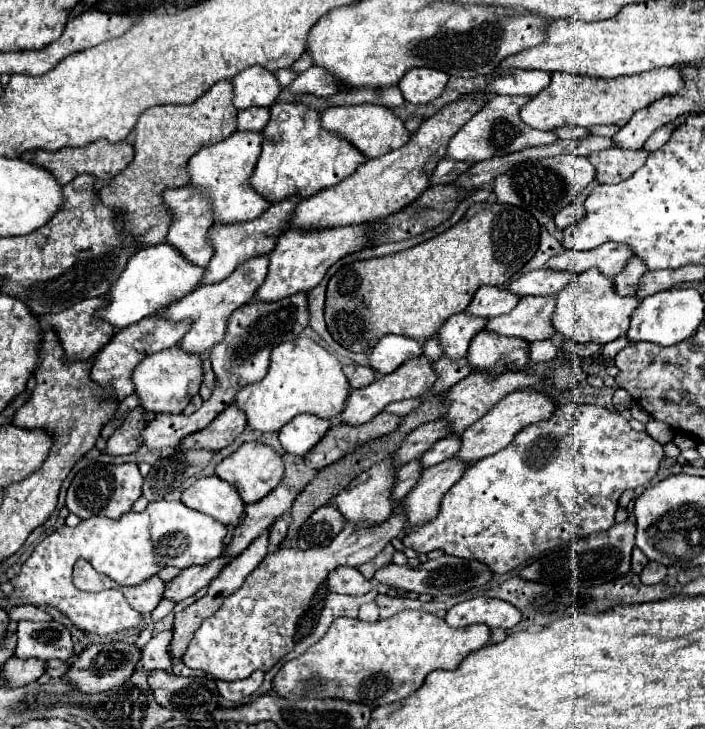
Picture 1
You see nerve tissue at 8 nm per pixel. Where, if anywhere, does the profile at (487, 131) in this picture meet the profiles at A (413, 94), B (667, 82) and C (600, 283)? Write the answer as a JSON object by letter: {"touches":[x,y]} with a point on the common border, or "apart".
{"A":"apart","B":{"touches":[528,124]},"C":"apart"}

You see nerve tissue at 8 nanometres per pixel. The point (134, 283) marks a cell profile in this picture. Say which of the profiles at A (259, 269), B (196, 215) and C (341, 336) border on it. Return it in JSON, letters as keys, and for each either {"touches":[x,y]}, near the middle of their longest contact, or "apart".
{"A":{"touches":[182,297]},"B":{"touches":[182,256]},"C":"apart"}

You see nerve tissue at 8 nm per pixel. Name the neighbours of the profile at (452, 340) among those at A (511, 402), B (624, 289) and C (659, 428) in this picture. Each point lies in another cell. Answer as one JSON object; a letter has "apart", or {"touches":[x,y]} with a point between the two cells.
{"A":"apart","B":"apart","C":"apart"}

